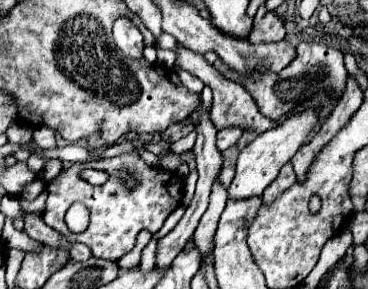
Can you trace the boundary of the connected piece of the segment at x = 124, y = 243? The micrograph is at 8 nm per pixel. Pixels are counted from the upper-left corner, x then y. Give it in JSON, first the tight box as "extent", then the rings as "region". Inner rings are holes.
{"extent":[43,154,183,262],"region":[[[121,154],[107,160],[73,164],[49,184],[47,192],[49,192],[47,208],[43,212],[45,224],[61,232],[71,242],[87,244],[93,256],[117,262],[123,254],[127,254],[135,246],[135,236],[141,230],[149,230],[151,234],[155,234],[163,226],[165,218],[181,204],[183,182],[181,182],[181,176],[175,172],[167,172],[163,168],[151,168],[135,154]],[[85,168],[105,170],[105,172],[111,172],[111,176],[103,186],[93,186],[79,176],[79,172]],[[123,172],[129,172],[129,176],[135,178],[135,186],[127,186],[127,180],[121,176]],[[75,202],[85,204],[89,208],[89,218],[91,218],[87,230],[81,234],[75,234],[65,226],[65,212]]]}

